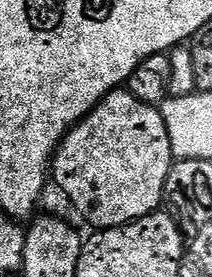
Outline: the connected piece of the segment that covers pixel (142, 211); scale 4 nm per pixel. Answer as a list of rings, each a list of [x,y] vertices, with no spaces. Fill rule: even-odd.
[[[116,90],[67,131],[49,172],[53,184],[67,195],[68,202],[92,224],[92,229],[102,230],[160,211],[172,163],[162,111],[133,98],[131,92]]]

